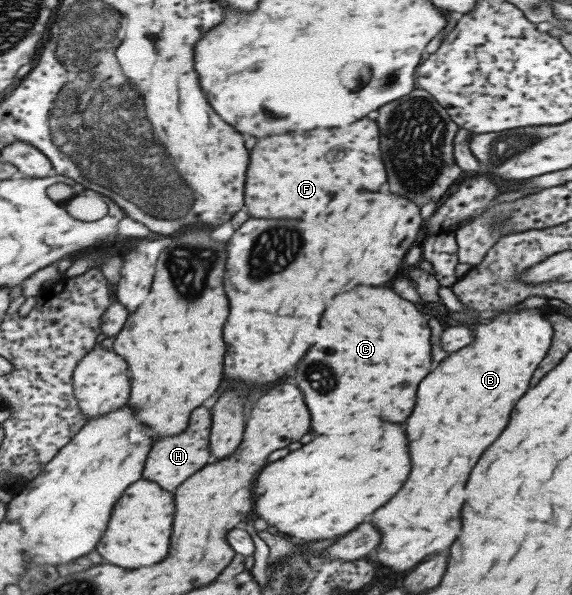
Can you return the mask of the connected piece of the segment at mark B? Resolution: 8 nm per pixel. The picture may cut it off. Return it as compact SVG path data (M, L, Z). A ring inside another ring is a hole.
M521 308L515 312L502 310L487 324L477 324L473 328L473 334L475 338L471 344L467 344L455 354L449 354L439 364L439 368L429 372L419 382L415 408L405 420L405 432L407 432L409 450L411 450L409 454L411 472L403 488L399 488L399 492L387 504L383 504L383 508L377 508L371 514L371 524L381 534L381 542L375 550L375 562L381 566L387 566L393 572L411 570L415 564L419 564L427 556L449 548L449 544L455 540L461 528L459 510L463 504L461 500L453 500L453 498L463 490L463 482L467 480L471 466L483 454L481 450L485 450L497 438L497 434L505 428L509 412L515 406L513 402L517 402L519 396L523 396L523 392L529 388L527 384L531 380L531 372L537 368L537 364L543 360L543 356L549 350L552 328L539 310Z

